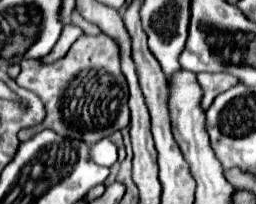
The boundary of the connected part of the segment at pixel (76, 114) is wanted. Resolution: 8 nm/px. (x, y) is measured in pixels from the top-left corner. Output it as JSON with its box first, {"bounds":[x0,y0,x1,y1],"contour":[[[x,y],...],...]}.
{"bounds":[16,34,130,144],"contour":[[[106,34],[80,36],[68,54],[54,64],[24,60],[20,66],[22,72],[16,78],[16,84],[36,92],[46,108],[46,118],[40,122],[40,126],[50,128],[60,136],[80,138],[88,144],[94,144],[130,124],[128,84],[120,72],[118,46]]]}

